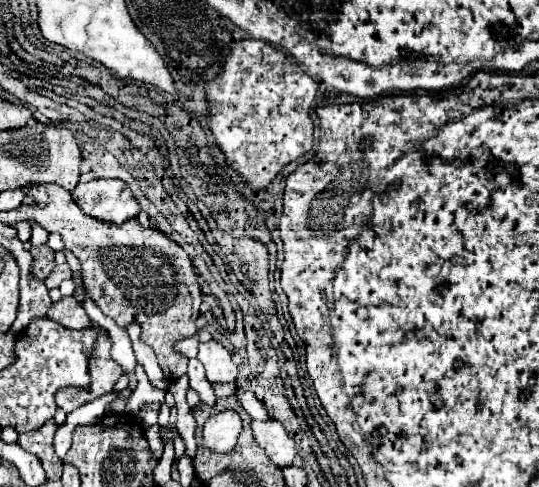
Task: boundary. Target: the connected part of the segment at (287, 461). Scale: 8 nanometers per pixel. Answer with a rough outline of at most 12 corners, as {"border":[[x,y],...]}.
{"border":[[251,421],[253,437],[277,465],[293,465],[295,443],[279,421]]}

